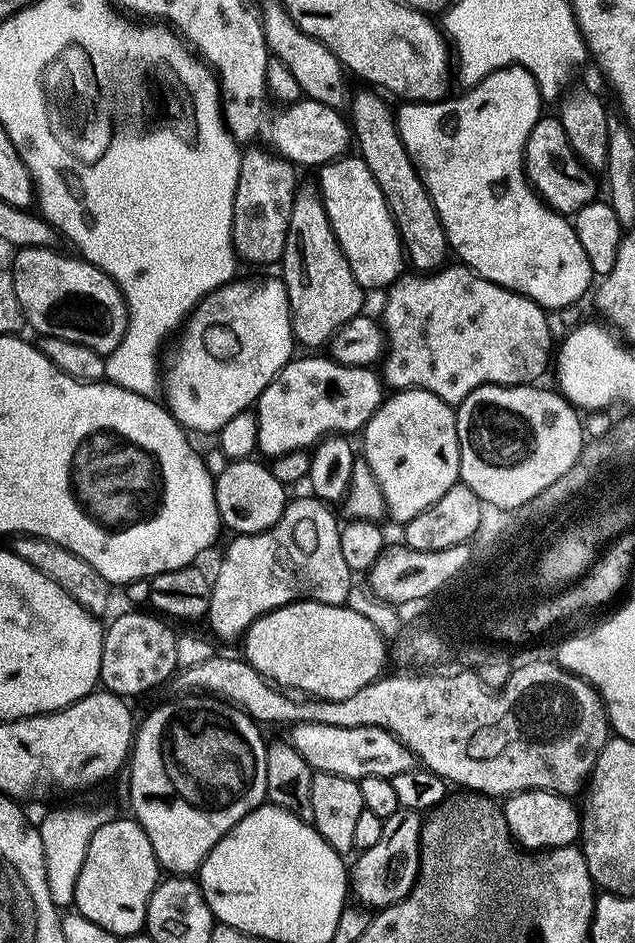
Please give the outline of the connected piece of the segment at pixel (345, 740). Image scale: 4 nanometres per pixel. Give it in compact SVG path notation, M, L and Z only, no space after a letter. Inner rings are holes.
M297 724L292 729L290 743L313 771L338 774L357 782L368 777L393 780L415 769L415 756L396 736L374 727L344 728L321 724Z

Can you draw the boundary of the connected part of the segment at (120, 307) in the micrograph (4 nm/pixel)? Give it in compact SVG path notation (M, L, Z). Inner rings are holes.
M21 248L15 255L16 261L10 264L10 269L27 327L31 331L40 332L41 337L66 338L70 342L90 346L90 350L105 358L122 346L122 338L128 329L128 304L119 284L113 282L101 268L95 268L83 258L71 260L68 256L60 256L64 254L51 248Z

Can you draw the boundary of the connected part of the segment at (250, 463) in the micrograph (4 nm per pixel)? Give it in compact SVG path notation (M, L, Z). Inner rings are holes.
M255 459L231 461L215 477L216 501L223 527L236 536L257 536L276 528L290 503L289 489L272 473L271 467L255 464Z

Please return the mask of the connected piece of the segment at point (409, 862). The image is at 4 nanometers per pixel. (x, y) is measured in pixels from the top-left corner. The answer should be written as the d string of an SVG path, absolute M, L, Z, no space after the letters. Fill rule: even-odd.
M401 809L398 814L394 814L393 818L390 818L386 821L384 821L384 826L382 830L382 837L381 841L377 843L377 845L374 846L374 849L368 850L364 853L361 853L356 859L356 864L353 863L352 871L350 874L350 880L352 883L352 894L353 897L356 899L358 898L359 901L357 903L359 905L362 905L365 909L373 910L372 908L376 908L375 910L383 910L385 908L392 908L396 904L400 904L402 901L404 901L410 893L413 892L413 888L416 885L417 878L420 876L420 868L421 868L421 834L423 832L423 815L419 811L415 810L407 810L407 809Z

